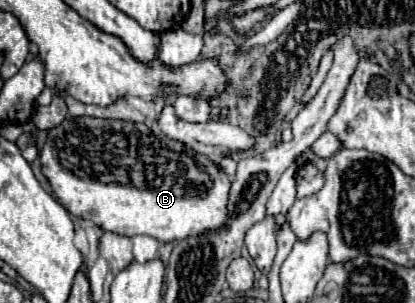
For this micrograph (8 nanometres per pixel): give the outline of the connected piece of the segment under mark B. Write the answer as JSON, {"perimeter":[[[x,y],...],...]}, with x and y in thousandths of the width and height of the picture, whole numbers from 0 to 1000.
{"perimeter":[[[193,383],[159,389],[145,416],[116,429],[116,455],[96,495],[96,535],[140,667],[159,680],[169,706],[222,726],[241,752],[289,779],[357,772],[386,799],[429,799],[554,746],[549,627],[559,594],[496,515],[453,502],[458,495],[439,488],[424,462],[405,462],[390,442],[371,449],[347,409]]]}

